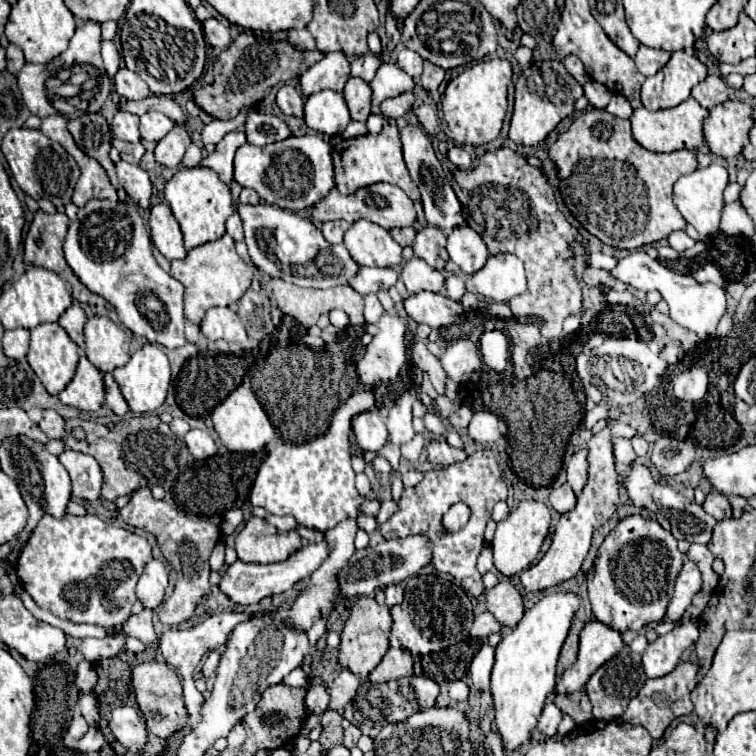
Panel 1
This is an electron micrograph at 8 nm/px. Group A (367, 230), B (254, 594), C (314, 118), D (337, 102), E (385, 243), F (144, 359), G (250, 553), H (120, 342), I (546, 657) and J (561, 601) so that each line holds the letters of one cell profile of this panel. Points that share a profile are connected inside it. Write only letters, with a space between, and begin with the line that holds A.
A E
B
C D
F
G
H
I J

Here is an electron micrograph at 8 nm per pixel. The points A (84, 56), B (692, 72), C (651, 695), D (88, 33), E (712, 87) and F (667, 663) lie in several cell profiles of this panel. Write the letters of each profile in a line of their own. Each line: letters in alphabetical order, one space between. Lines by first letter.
A D
B
C
E
F

